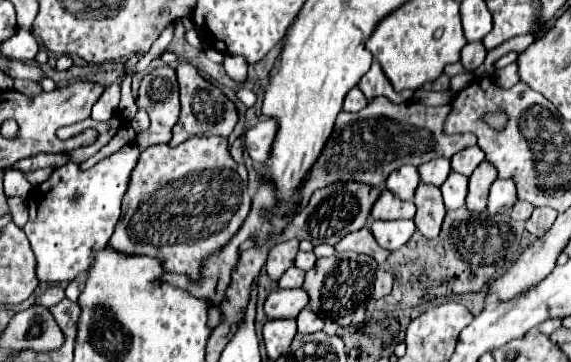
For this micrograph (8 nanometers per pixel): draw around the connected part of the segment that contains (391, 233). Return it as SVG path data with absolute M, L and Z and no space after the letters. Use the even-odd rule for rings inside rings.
M391 220L391 222L373 222L371 232L379 246L385 246L385 250L397 250L401 248L415 232L413 220Z

